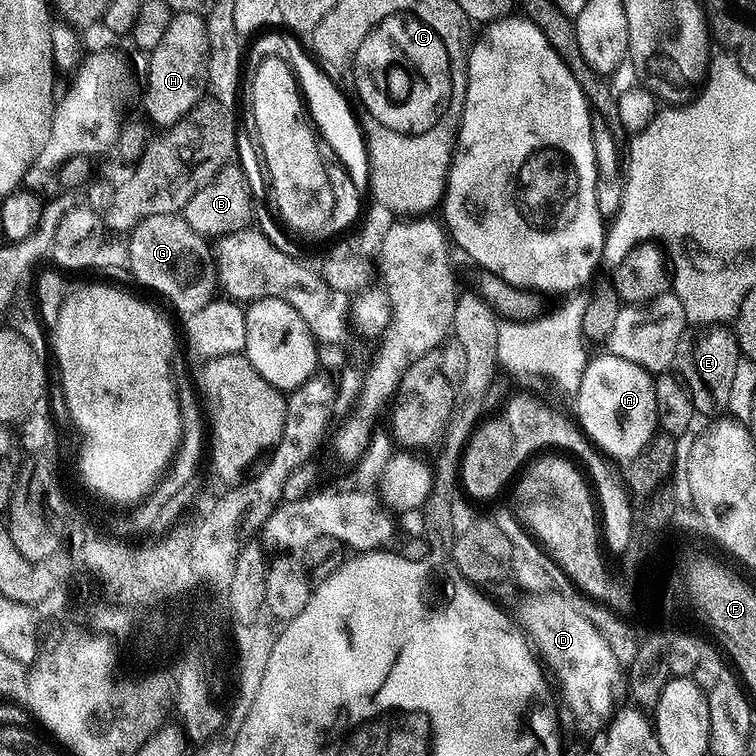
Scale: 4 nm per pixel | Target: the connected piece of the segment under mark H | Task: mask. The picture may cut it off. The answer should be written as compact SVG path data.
M175 13L166 32L147 53L148 81L144 84L144 108L153 125L178 121L202 98L202 73L208 59L208 21L198 14Z

